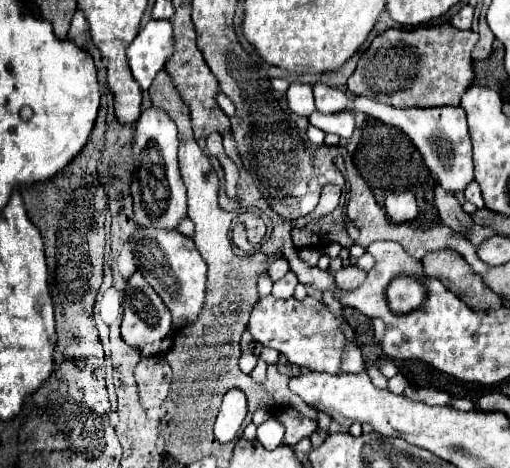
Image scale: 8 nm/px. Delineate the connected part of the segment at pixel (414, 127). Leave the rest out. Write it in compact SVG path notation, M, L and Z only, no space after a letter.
M323 83L313 85L315 109L321 113L339 113L345 109L363 111L387 125L401 129L419 149L425 165L437 175L437 181L447 191L463 191L469 181L473 181L473 159L471 159L471 137L467 129L465 111L461 107L437 107L437 109L395 109L377 99L355 97L349 99L343 91L327 87Z

